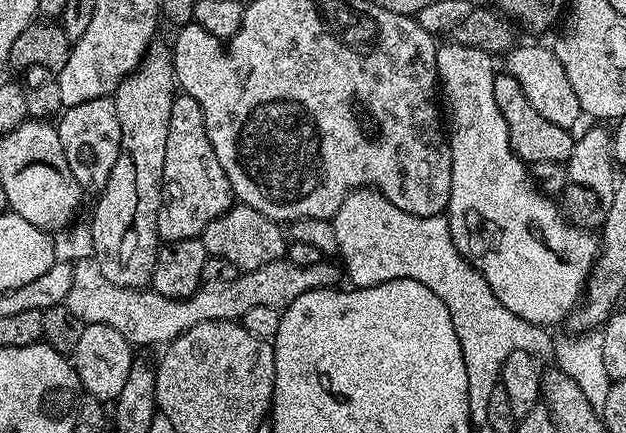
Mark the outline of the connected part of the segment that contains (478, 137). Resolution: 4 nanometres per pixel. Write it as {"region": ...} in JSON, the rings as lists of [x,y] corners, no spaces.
{"region":[[[452,40],[446,42],[446,46],[444,43],[438,45],[437,48],[437,80],[440,93],[443,95],[443,110],[447,115],[447,141],[451,152],[451,192],[449,193],[447,207],[451,238],[455,248],[464,256],[465,261],[481,273],[483,280],[487,280],[491,292],[495,292],[495,296],[499,300],[499,304],[503,304],[503,308],[515,312],[515,316],[527,320],[532,326],[553,328],[556,322],[564,323],[568,319],[569,314],[584,295],[585,283],[589,280],[589,271],[593,269],[593,261],[597,259],[598,235],[588,229],[572,225],[569,219],[565,217],[562,207],[548,194],[541,193],[536,181],[531,177],[530,167],[522,162],[519,155],[511,148],[507,120],[503,116],[503,112],[499,112],[499,104],[495,104],[494,59],[479,48],[467,48]]]}

